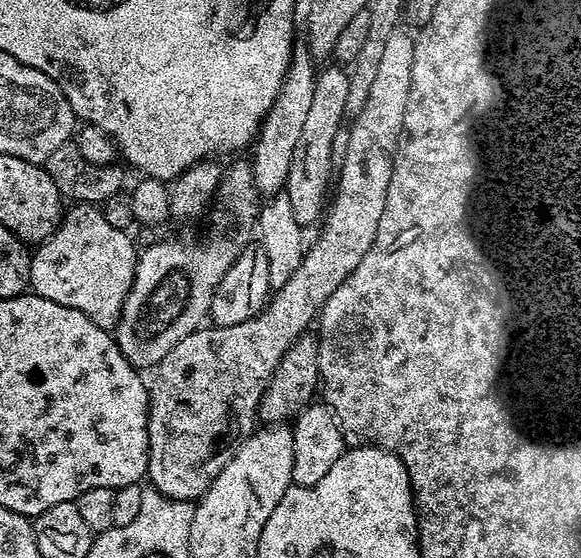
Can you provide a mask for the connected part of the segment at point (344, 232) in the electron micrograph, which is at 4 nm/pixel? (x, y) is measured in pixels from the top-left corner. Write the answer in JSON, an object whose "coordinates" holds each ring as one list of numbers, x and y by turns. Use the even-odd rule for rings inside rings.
{"coordinates":[[401,25,395,29,395,33,391,34,388,45,385,46,384,57,381,58,377,78,373,81,371,96,365,102,364,109,362,109,360,115,353,118,353,121,350,123,351,137,349,138,348,157,345,158,343,167,336,175,336,192,333,194,332,200,328,205,328,212,324,219,324,224,326,223,326,225,323,227,322,232,319,233,318,240,315,243,313,240,307,246,306,257,300,265,300,269,286,282,284,287,277,288,273,292,272,298,256,317,252,317,248,321,240,321,240,325,224,325,223,327,203,325,198,330,188,333,188,337,184,337,184,341,176,341,176,345,172,345,172,349,158,363,156,368,158,380,152,383,152,386,149,388,150,421,148,423,148,469,146,470,146,474,149,484,153,489,166,495,168,498,198,501,209,490,214,479,224,470,226,463,230,460,231,452,229,450,225,451,225,447,229,443,231,445,241,443,243,439,255,430,256,420,258,419,258,406,261,403,262,395,265,393,266,386,269,385,270,378,273,377,274,370,280,365,280,361,286,351,289,350,298,338,307,334,309,327,306,326,313,319,315,322,319,318,322,307,328,301,328,297,332,297,332,293,336,293,336,289,340,289,340,285,350,276,352,269,356,269,356,265,360,265,360,261,364,261,368,249,372,249,372,245,376,241,376,229,380,229,380,217,384,217,384,205,388,197,388,185,394,172,394,156,404,138,404,132,406,130,404,117,408,113,408,99,412,93,414,45,416,42,415,36,413,34,410,36,409,29,411,30,409,26]]}

